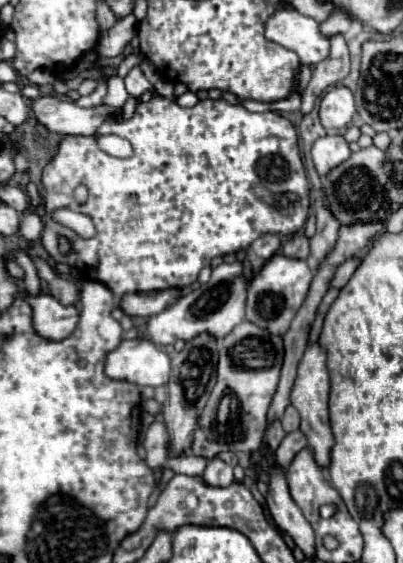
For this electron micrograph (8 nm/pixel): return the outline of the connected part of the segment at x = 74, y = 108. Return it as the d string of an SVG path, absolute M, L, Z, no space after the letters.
M58 95L40 97L32 103L32 115L50 131L60 135L94 135L106 119L116 119L118 111L108 105L82 109L72 101L62 101Z

